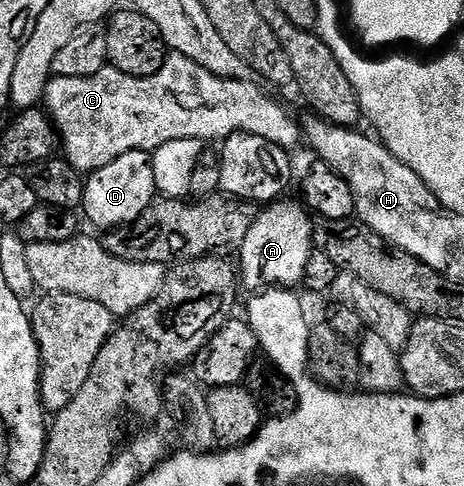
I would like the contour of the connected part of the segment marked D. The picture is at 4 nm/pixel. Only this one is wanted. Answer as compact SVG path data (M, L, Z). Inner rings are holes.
M132 150L123 157L92 172L85 182L83 212L100 229L125 227L133 223L158 198L153 156L143 150Z

